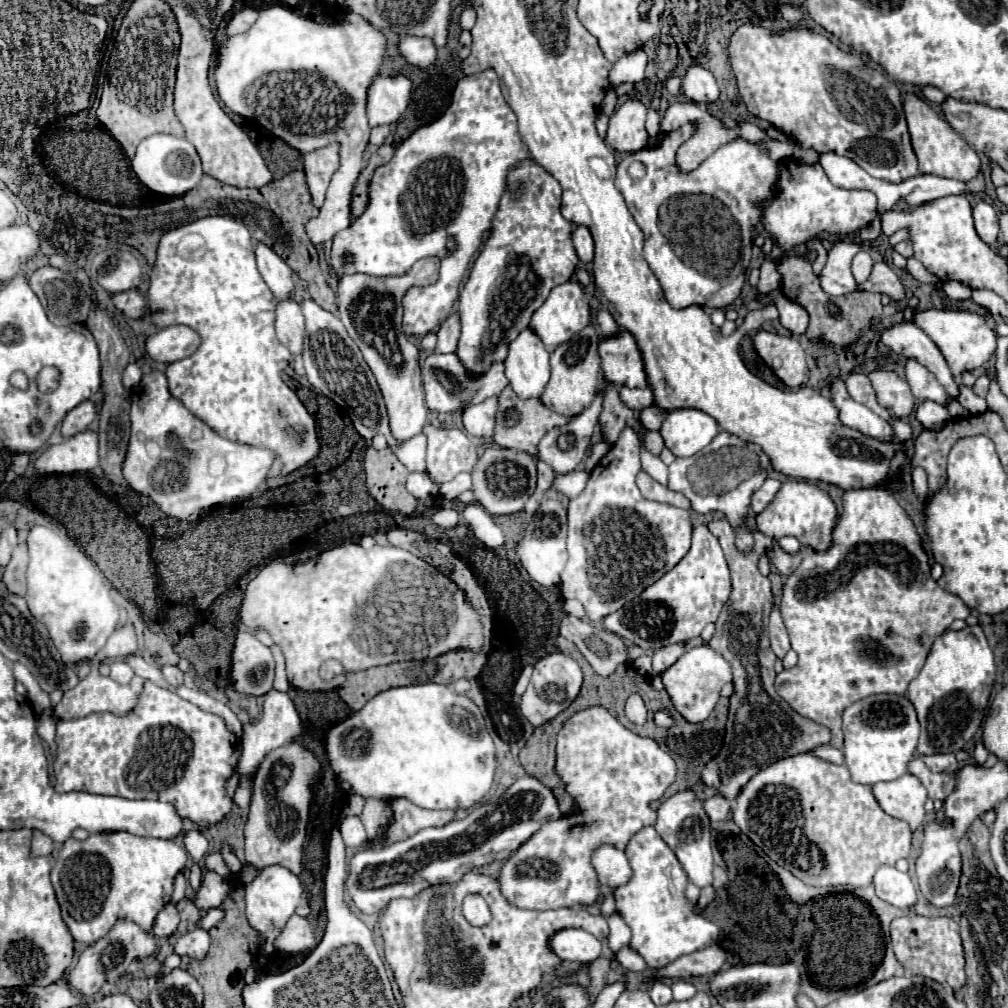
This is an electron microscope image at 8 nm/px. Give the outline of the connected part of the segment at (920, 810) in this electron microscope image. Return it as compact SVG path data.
M908 773L896 781L878 783L874 785L874 795L888 815L908 821L912 831L924 823L924 803L928 799L928 791L916 775Z

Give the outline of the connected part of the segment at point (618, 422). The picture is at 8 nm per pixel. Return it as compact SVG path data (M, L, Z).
M610 383L608 385L608 395L604 395L604 411L600 415L600 425L602 425L602 435L606 437L606 441L612 445L620 431L630 425L634 427L636 431L640 429L640 423L634 419L632 411L622 403L620 395L618 395L618 389Z

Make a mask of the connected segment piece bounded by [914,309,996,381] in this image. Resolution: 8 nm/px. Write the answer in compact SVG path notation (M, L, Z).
M928 309L916 311L914 323L940 347L940 351L944 351L944 357L948 359L952 373L956 375L958 381L962 371L972 371L986 365L996 353L996 333L984 315L952 309Z

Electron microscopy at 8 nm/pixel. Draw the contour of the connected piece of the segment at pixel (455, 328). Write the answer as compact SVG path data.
M452 313L446 321L442 321L438 329L438 345L436 353L454 353L460 339L460 319L458 313Z

